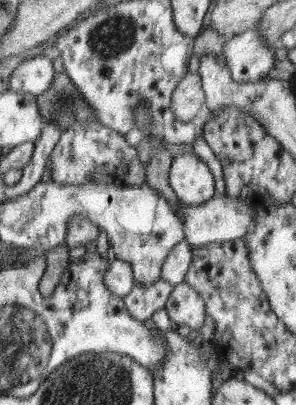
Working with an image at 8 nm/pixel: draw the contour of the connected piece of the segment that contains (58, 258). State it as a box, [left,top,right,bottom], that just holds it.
[38,241,70,299]

